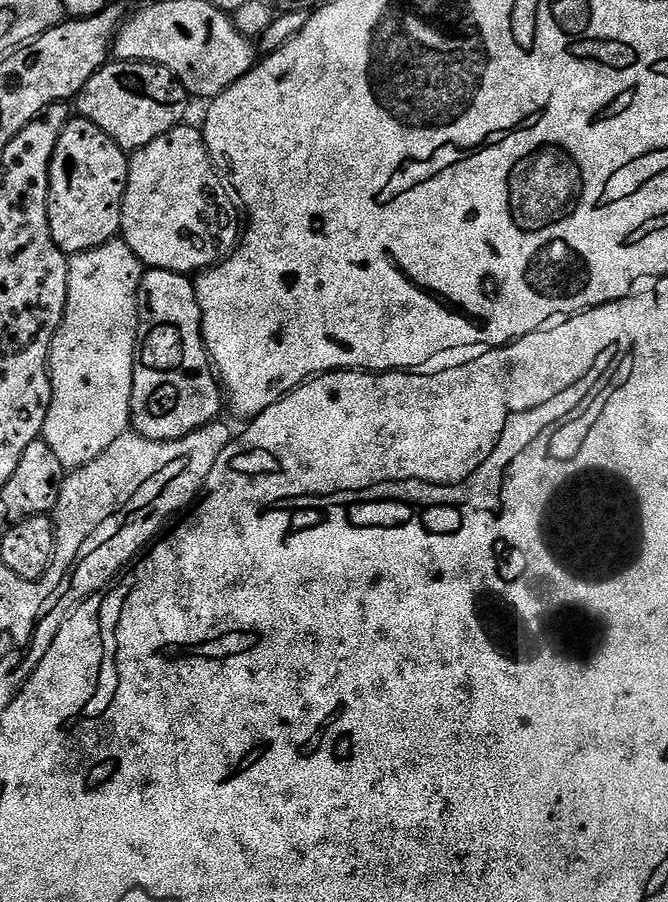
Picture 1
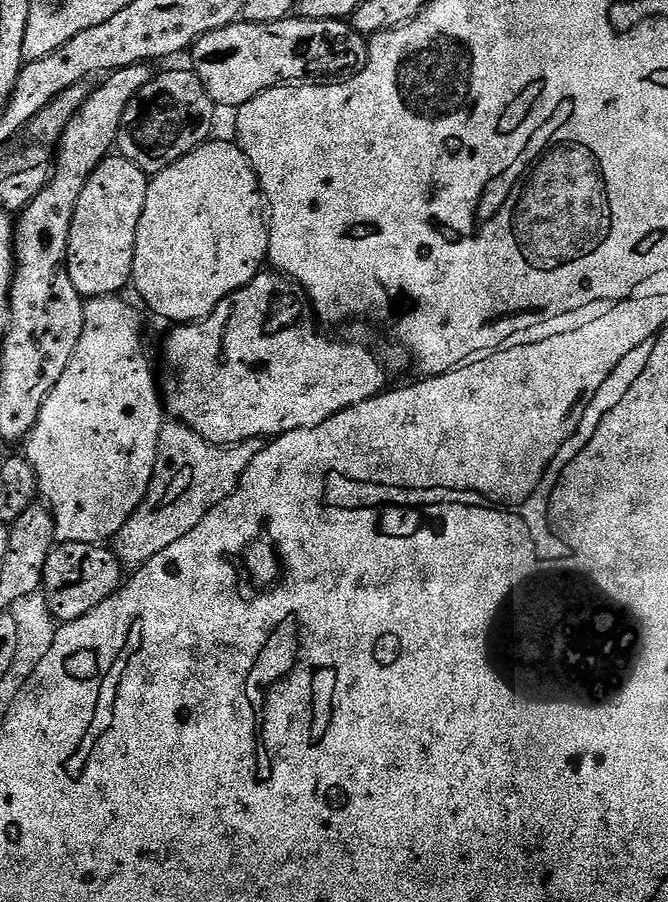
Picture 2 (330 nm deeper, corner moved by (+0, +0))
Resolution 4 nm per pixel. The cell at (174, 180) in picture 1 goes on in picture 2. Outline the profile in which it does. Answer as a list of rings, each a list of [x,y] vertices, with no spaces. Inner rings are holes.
[[[209,139],[178,162],[166,166],[149,179],[146,206],[138,222],[131,287],[136,287],[144,304],[156,316],[173,320],[173,325],[204,320],[230,295],[246,286],[268,260],[266,205],[260,183],[240,145],[228,140]]]

